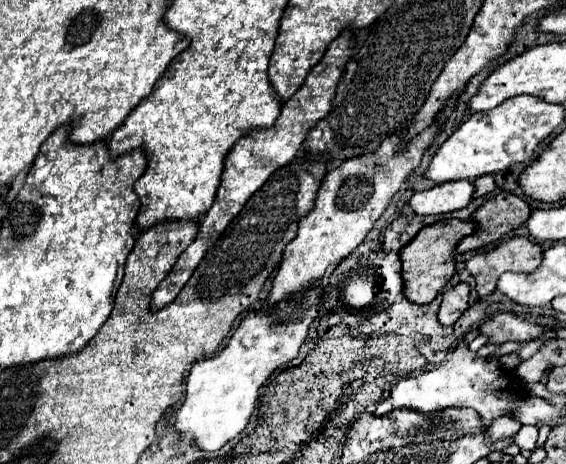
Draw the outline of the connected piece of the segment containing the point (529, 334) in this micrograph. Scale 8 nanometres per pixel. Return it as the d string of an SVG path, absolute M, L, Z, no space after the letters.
M500 313L494 319L480 325L480 333L490 337L490 343L506 343L506 341L530 341L538 339L546 329L540 325L532 325L522 321L516 315Z

